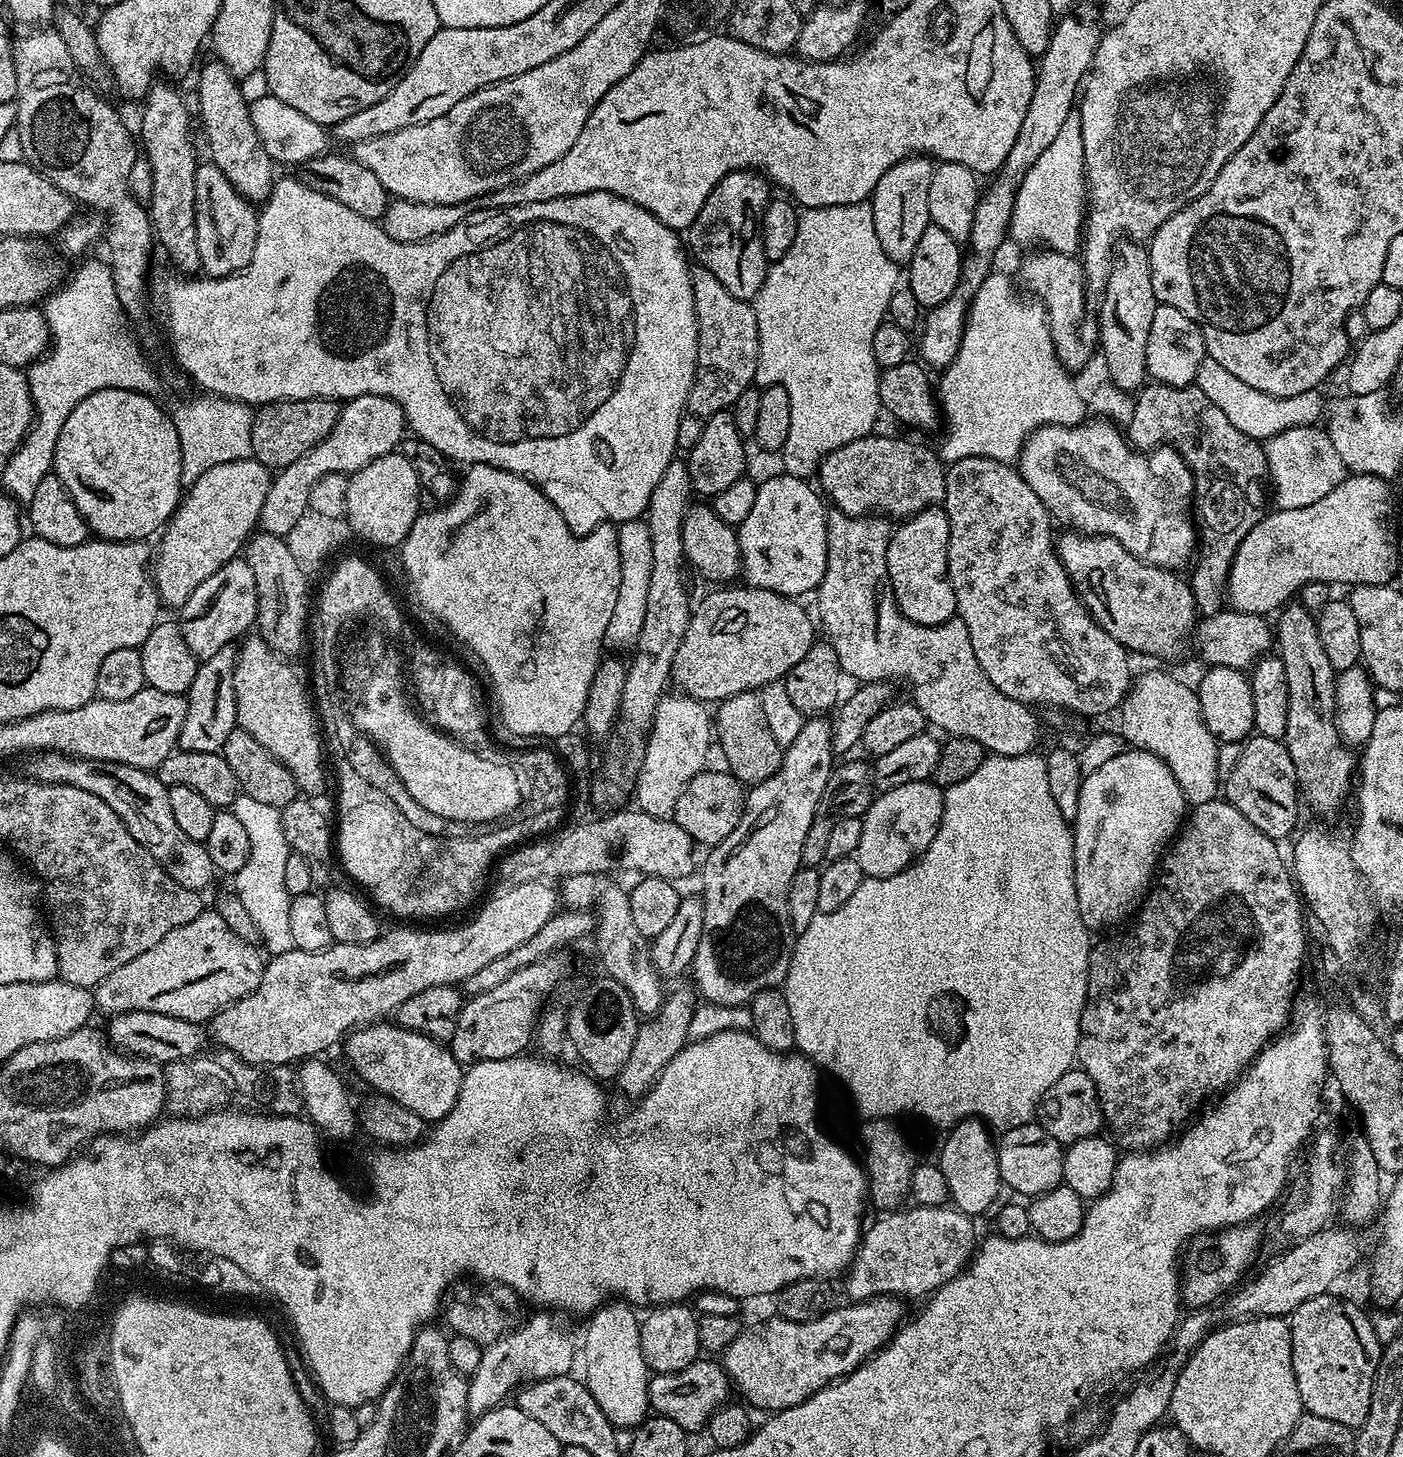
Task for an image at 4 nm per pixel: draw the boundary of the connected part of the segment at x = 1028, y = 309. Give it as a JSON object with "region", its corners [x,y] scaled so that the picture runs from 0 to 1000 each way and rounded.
{"region":[[[712,185],[703,191],[690,209],[690,220],[687,222],[683,243],[669,256],[669,277],[674,294],[669,312],[674,317],[696,313],[721,318],[726,316],[727,310],[736,296],[747,292],[766,293],[772,291],[776,285],[773,272],[770,272],[764,261],[766,260],[754,246],[748,229],[746,213],[735,202],[727,203],[728,198],[725,198],[721,196],[721,191]]]}

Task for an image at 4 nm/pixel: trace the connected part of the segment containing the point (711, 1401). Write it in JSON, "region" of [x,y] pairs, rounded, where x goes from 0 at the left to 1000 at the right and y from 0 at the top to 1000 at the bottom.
{"region":[[[498,932],[489,940],[483,942],[471,942],[465,944],[462,948],[462,963],[464,968],[468,972],[478,973],[478,976],[483,976],[488,983],[495,984],[501,981],[505,974],[515,964],[520,963],[520,948],[518,942],[507,932]]]}

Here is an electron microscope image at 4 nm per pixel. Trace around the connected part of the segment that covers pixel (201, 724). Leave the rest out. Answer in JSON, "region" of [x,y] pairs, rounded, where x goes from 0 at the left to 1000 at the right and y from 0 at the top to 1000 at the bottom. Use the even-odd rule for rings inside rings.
{"region":[[[167,441],[158,443],[153,450],[140,456],[138,468],[135,468],[133,476],[134,489],[130,496],[129,516],[157,516],[161,507],[170,499],[168,496],[168,480],[167,479],[167,457],[170,445]]]}

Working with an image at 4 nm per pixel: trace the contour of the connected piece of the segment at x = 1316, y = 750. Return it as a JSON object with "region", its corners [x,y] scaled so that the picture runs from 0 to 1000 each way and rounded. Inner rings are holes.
{"region":[[[921,413],[917,415],[912,421],[912,426],[909,426],[908,428],[908,442],[911,445],[911,450],[914,455],[917,457],[917,471],[919,471],[919,487],[917,487],[917,504],[915,504],[914,509],[918,513],[919,520],[922,523],[922,528],[924,529],[924,534],[926,540],[931,544],[931,549],[935,551],[935,555],[938,557],[942,557],[944,560],[949,560],[958,551],[962,551],[962,547],[965,544],[965,533],[968,530],[968,522],[965,518],[964,520],[964,514],[956,507],[954,502],[954,498],[952,498],[952,471],[953,462],[951,457],[948,457],[948,454],[945,452],[945,446],[942,446],[942,438],[939,438],[939,430],[938,429],[938,423],[929,418],[929,415],[926,413]]]}

